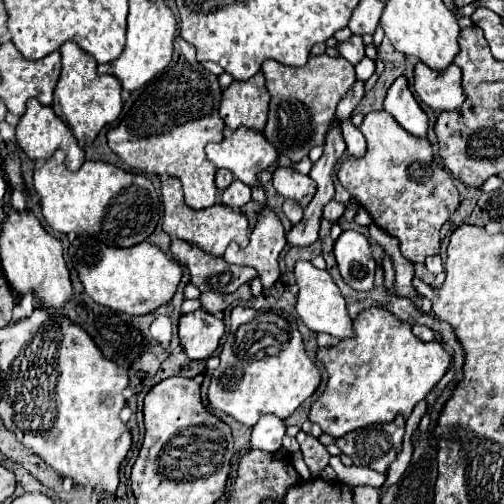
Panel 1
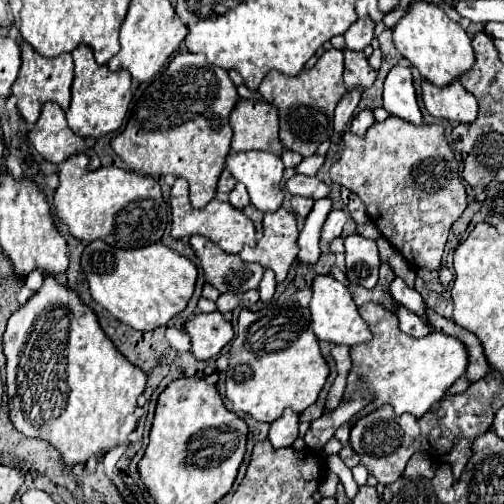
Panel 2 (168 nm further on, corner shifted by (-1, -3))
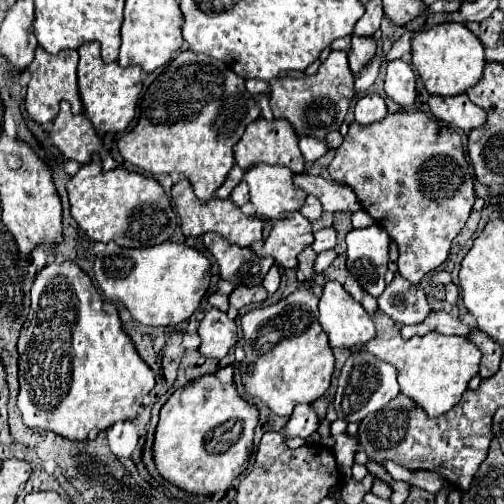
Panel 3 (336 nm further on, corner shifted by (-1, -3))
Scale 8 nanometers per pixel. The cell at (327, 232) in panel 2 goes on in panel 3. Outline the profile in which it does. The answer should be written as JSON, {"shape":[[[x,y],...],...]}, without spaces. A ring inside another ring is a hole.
{"shape":[[[333,227],[315,231],[315,241],[313,241],[313,249],[315,249],[315,253],[333,249],[335,245],[337,245],[337,231],[335,231]]]}

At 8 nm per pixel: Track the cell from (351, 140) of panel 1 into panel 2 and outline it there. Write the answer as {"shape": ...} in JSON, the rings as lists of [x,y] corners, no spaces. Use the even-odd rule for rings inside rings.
{"shape":[[[363,109],[359,111],[353,121],[351,121],[351,133],[355,135],[365,135],[365,131],[375,123],[375,117],[373,117],[373,111],[371,109]]]}

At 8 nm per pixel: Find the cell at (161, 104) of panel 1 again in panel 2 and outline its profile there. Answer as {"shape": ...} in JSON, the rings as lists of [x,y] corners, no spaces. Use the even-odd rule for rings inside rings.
{"shape":[[[189,51],[177,53],[167,65],[167,69],[159,73],[155,81],[137,99],[125,131],[121,131],[119,135],[111,139],[111,147],[131,171],[145,173],[151,177],[157,177],[163,173],[185,177],[189,181],[191,203],[193,207],[201,209],[215,197],[217,181],[225,167],[225,157],[231,151],[233,131],[229,125],[229,113],[235,109],[237,101],[239,101],[237,87],[233,85],[225,69],[209,65],[203,53],[189,53]]]}

